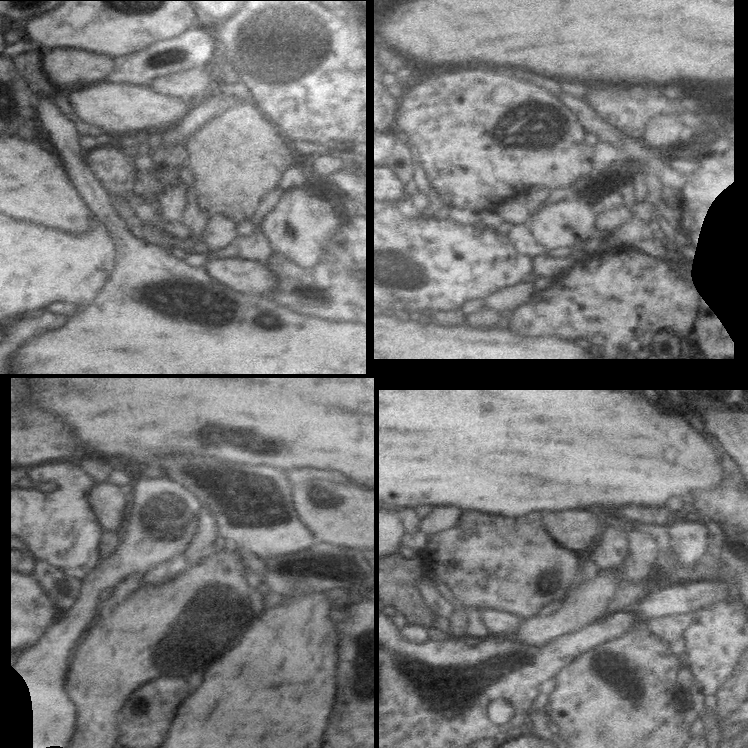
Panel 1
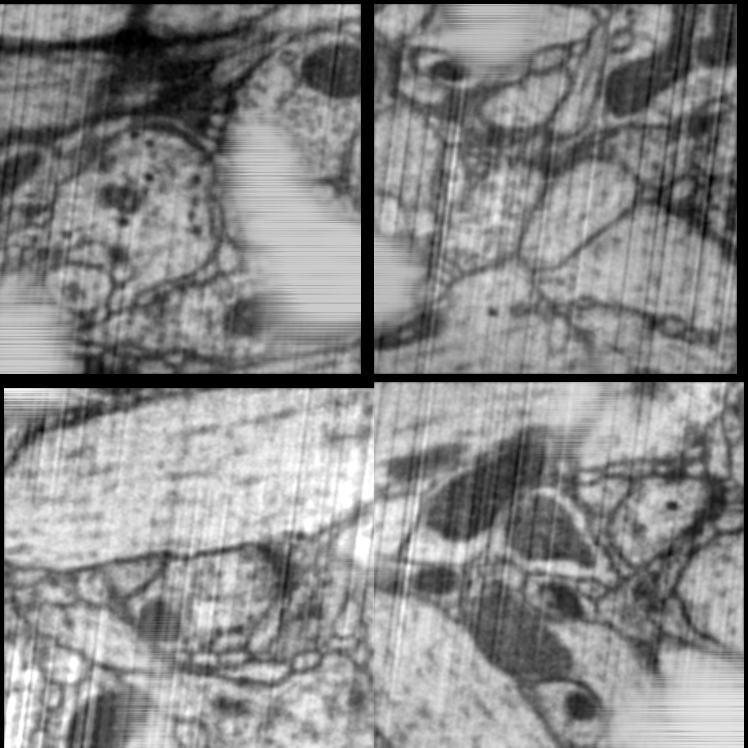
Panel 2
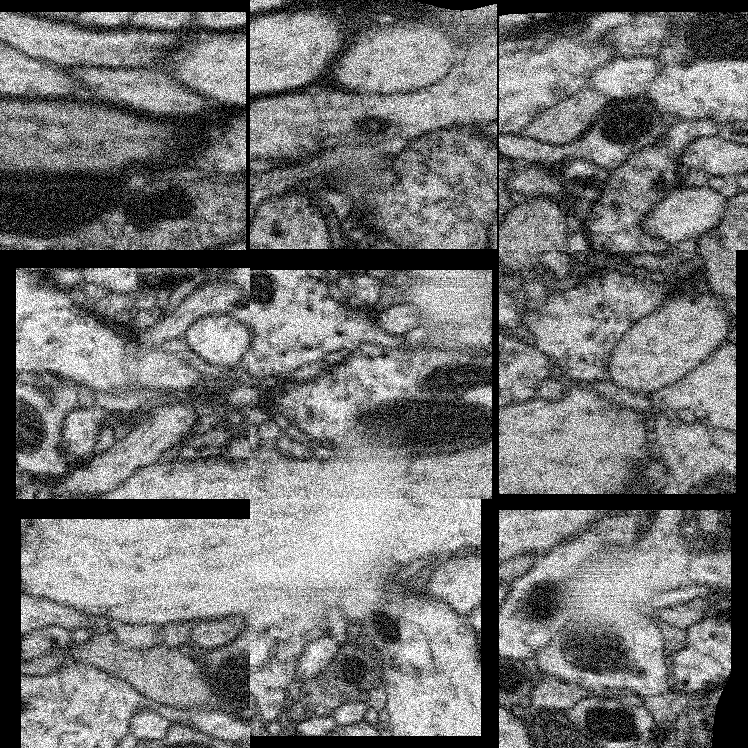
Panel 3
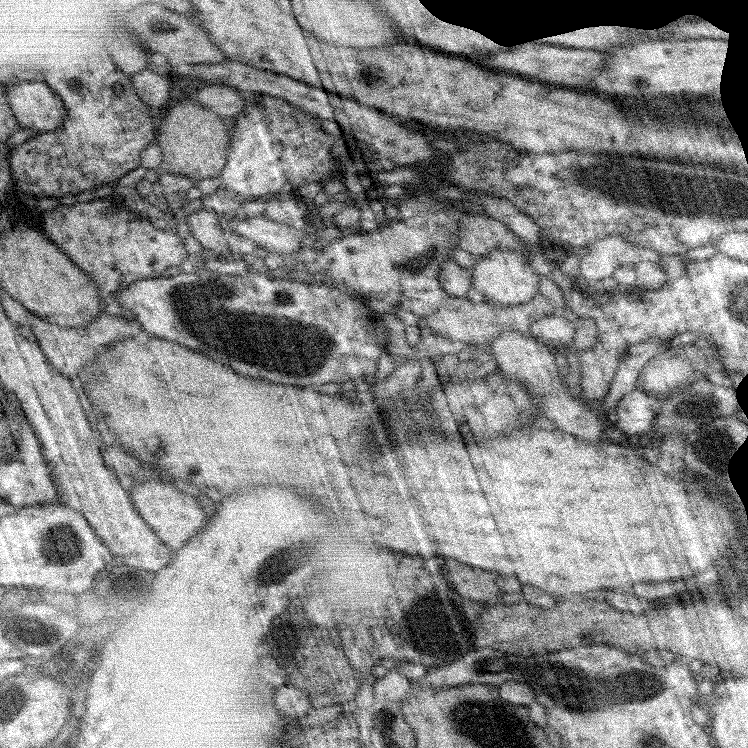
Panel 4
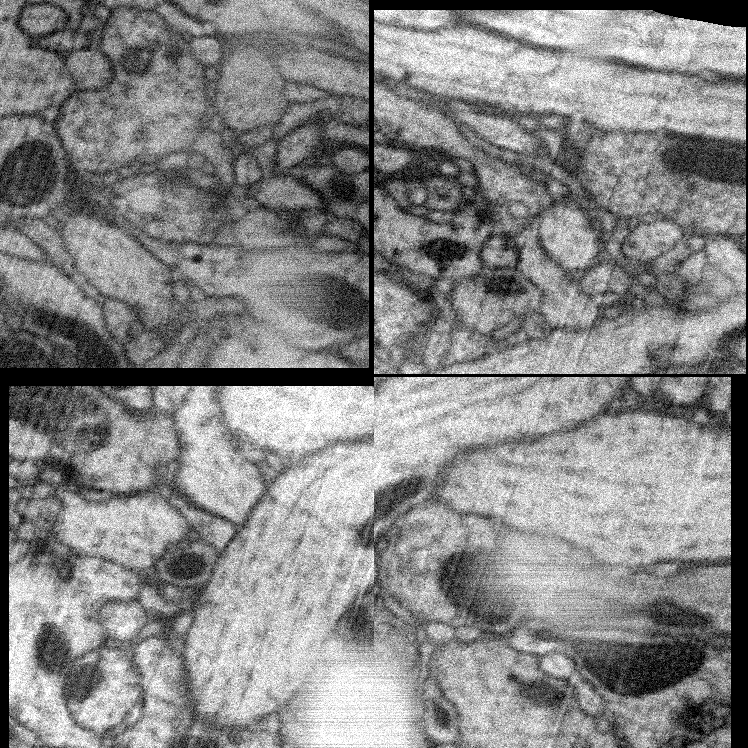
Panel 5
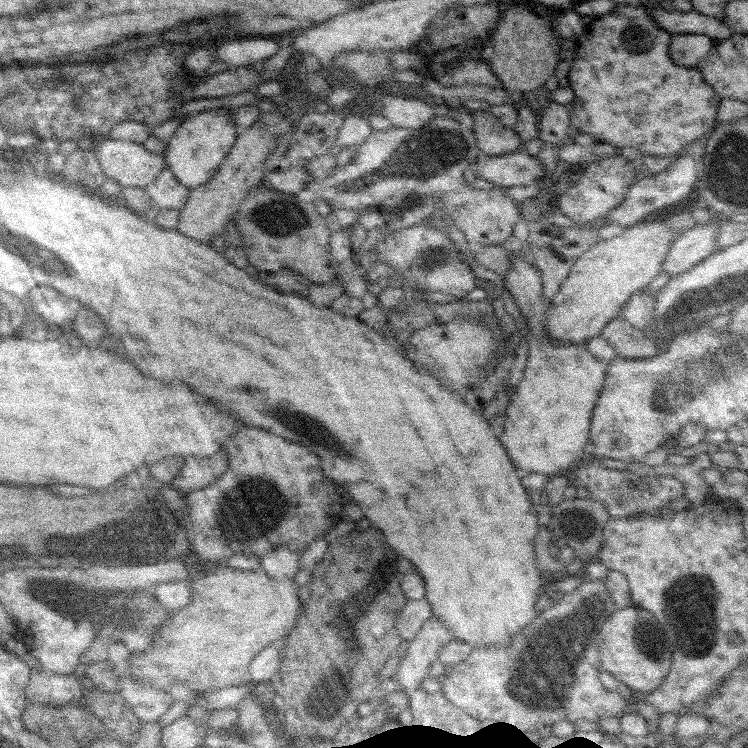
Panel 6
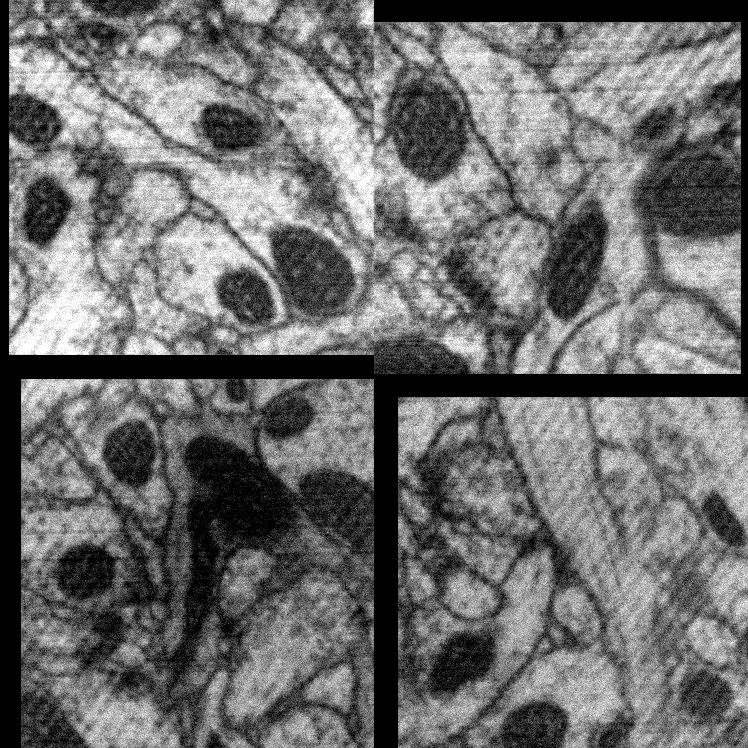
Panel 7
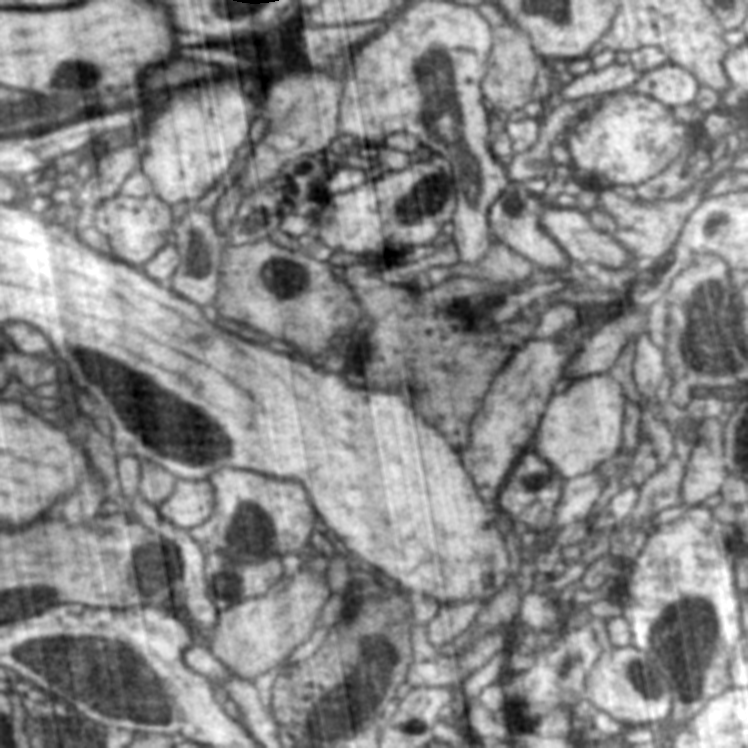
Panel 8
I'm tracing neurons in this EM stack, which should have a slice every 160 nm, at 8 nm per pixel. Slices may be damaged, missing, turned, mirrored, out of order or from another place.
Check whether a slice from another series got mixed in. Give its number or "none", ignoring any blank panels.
7

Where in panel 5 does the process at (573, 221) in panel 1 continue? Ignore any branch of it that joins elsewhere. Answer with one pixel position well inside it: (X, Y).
(566, 236)

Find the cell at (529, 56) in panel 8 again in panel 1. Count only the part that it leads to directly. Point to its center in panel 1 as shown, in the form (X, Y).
(238, 157)

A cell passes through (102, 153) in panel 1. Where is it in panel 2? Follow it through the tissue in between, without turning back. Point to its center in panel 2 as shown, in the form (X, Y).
(481, 230)

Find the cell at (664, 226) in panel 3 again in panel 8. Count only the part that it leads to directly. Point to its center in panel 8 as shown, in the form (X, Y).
(669, 84)

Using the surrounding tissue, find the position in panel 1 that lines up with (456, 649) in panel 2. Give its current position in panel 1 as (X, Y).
(258, 633)

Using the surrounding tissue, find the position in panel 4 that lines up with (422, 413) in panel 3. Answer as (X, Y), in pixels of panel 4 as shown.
(269, 335)

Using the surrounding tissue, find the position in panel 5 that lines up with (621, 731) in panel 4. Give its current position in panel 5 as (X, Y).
(669, 702)

